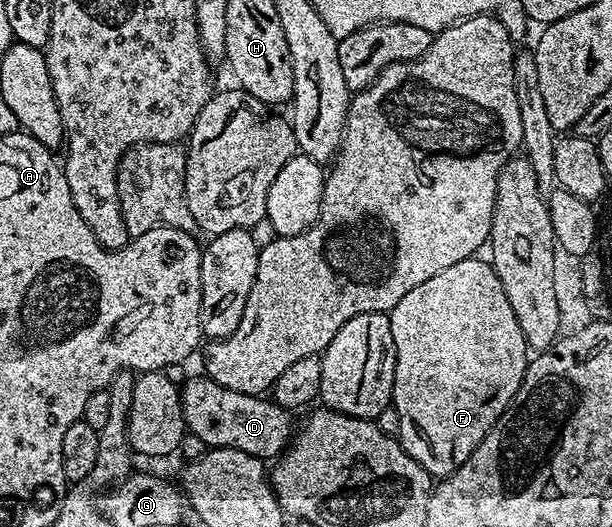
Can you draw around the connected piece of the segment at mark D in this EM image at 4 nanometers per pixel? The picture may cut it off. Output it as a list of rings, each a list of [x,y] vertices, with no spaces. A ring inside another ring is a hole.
[[[206,376],[182,383],[181,393],[187,430],[193,436],[201,436],[209,448],[237,448],[241,452],[249,452],[249,456],[254,458],[275,460],[288,449],[292,441],[292,415],[273,400],[264,400],[257,394],[233,392]]]

